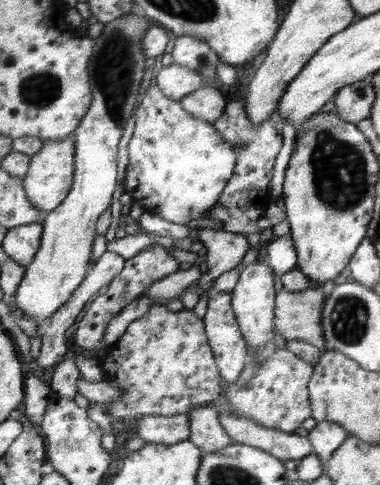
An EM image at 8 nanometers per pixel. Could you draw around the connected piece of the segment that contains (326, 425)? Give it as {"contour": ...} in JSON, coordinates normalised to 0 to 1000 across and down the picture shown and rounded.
{"contour":[[[876,868],[834,870],[832,880],[803,893],[824,922],[824,934],[847,951],[863,951],[868,940],[916,905],[913,889]]]}

